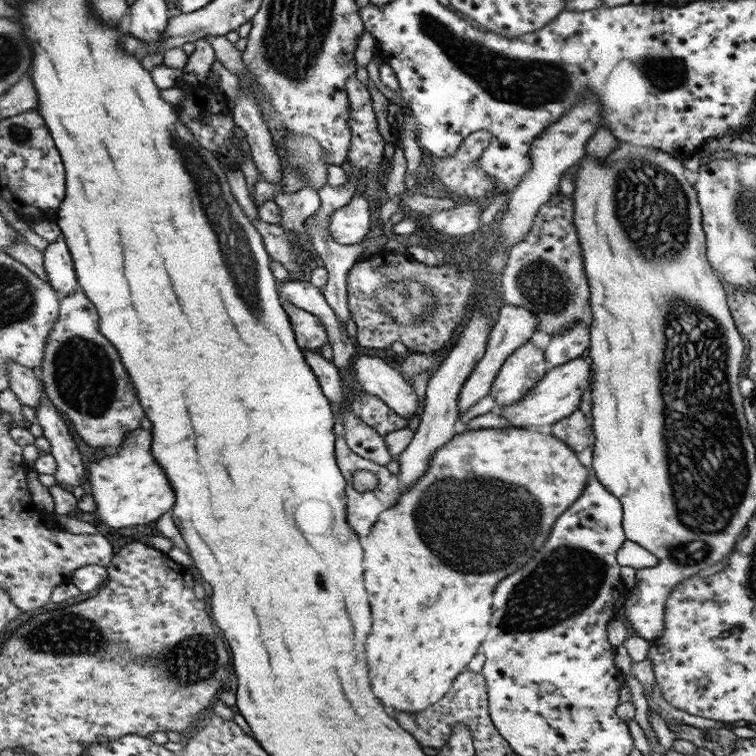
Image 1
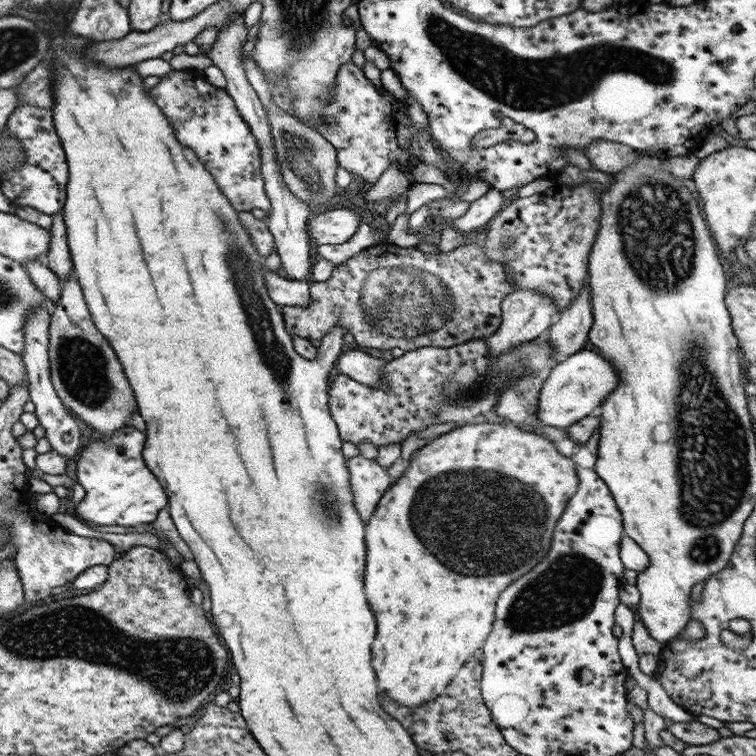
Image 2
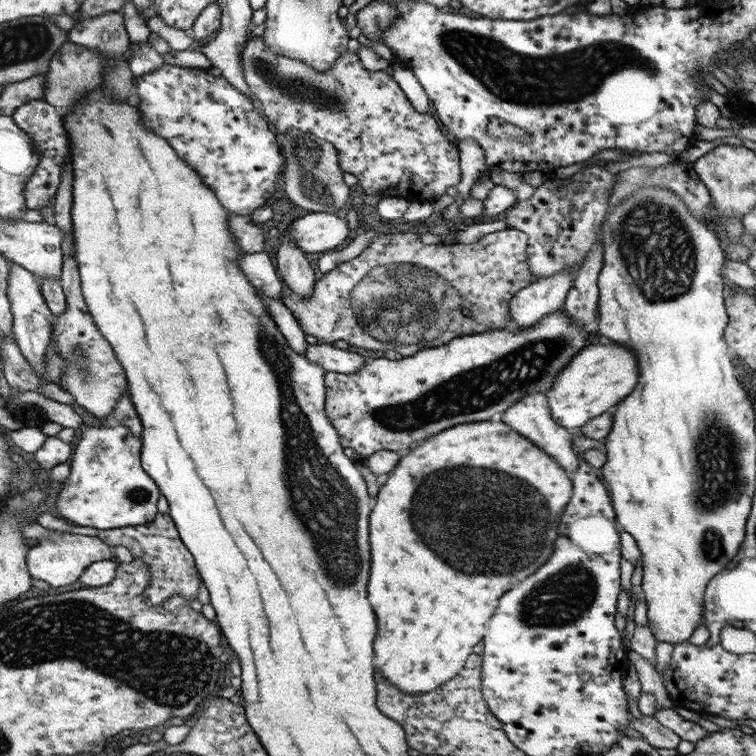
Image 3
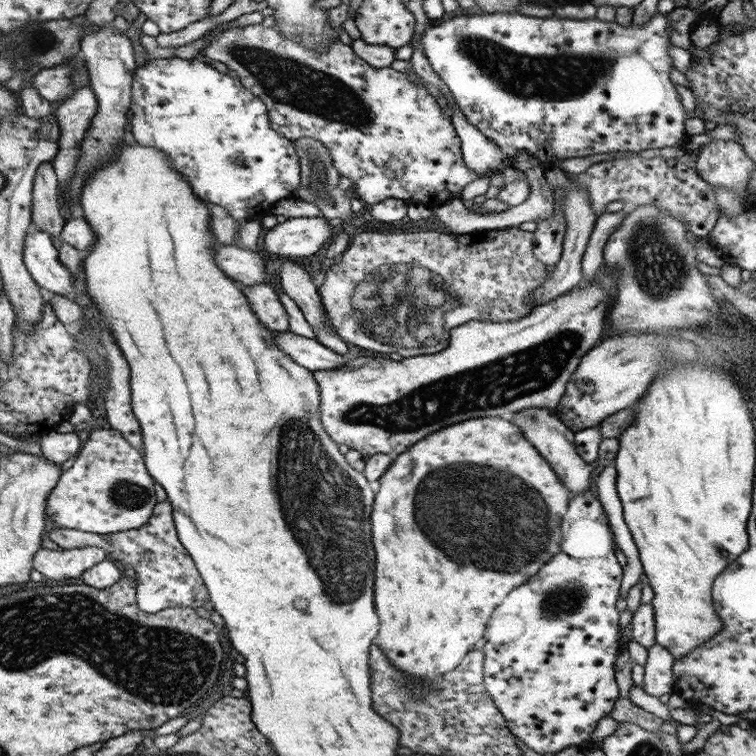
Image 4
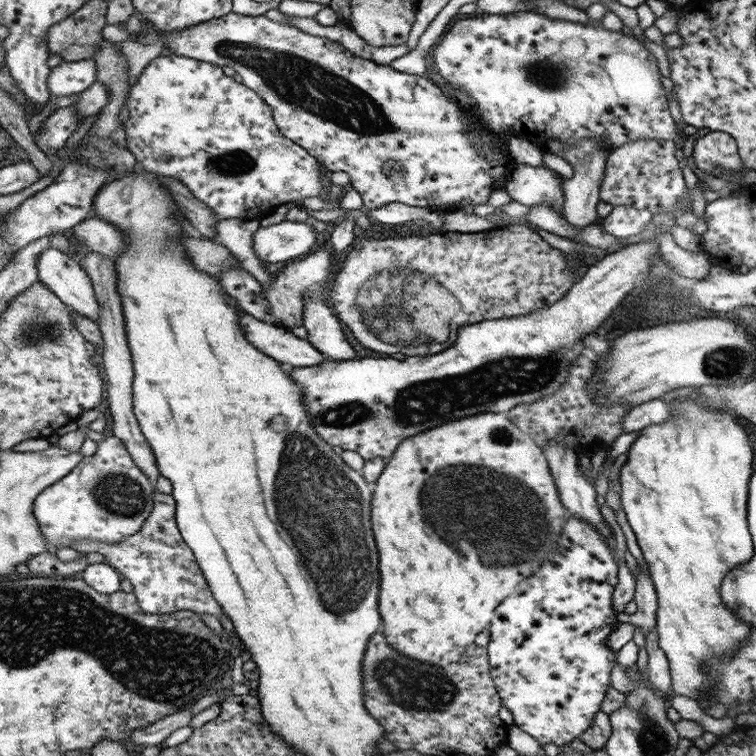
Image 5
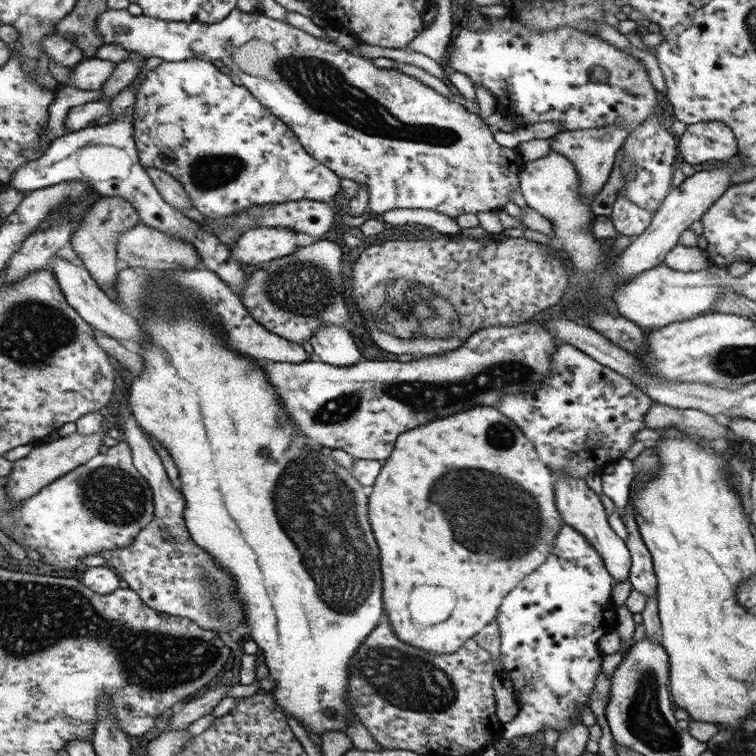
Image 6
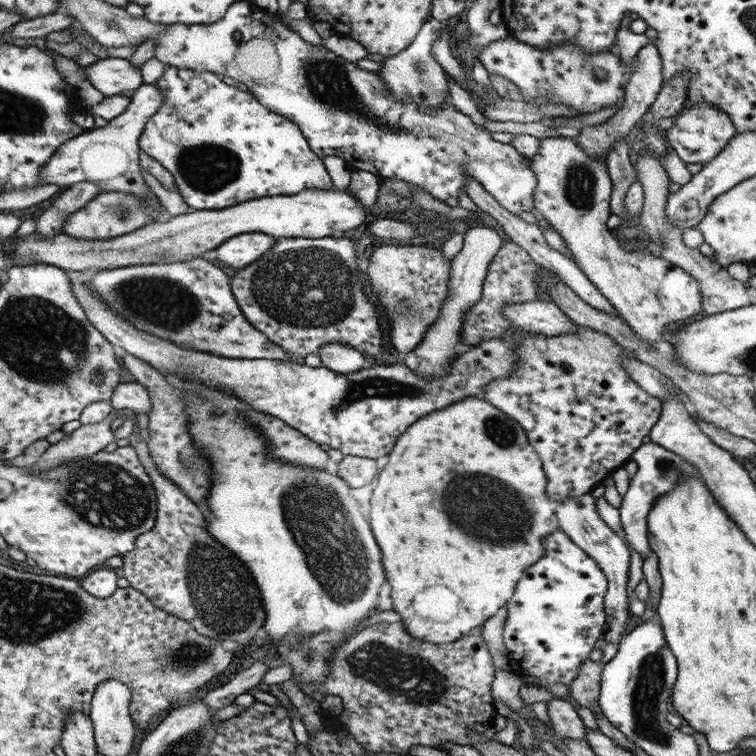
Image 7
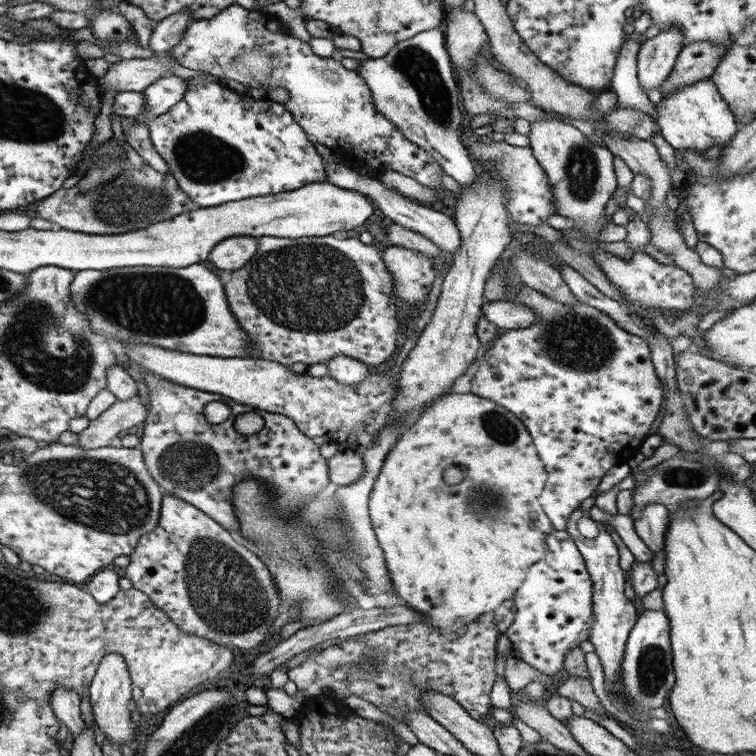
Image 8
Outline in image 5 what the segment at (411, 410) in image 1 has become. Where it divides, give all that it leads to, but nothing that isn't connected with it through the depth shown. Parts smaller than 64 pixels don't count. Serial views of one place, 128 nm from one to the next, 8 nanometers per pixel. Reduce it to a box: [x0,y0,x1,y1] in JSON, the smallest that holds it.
[239,311,329,367]

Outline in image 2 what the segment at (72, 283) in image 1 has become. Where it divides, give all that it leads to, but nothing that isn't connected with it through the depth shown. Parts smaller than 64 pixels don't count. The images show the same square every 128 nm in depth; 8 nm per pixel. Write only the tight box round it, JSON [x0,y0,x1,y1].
[48,213,73,282]

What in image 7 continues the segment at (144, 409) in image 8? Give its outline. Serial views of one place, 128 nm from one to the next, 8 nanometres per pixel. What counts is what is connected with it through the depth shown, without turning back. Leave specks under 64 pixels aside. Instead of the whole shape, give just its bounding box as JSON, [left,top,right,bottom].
[28,409,135,474]

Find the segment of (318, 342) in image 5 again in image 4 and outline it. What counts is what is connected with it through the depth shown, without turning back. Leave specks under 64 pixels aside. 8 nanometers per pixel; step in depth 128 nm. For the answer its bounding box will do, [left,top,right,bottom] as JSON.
[280,261,348,355]

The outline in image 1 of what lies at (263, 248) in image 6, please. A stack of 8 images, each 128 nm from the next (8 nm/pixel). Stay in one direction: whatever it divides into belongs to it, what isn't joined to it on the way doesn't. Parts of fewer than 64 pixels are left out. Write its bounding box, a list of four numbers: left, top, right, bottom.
[328,197,370,244]

